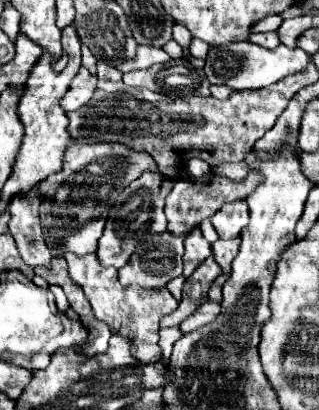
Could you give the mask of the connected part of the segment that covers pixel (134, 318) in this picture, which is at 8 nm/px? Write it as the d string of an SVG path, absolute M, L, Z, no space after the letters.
M64 253L62 257L68 263L70 279L84 289L94 315L100 321L104 321L112 333L120 333L122 337L132 341L132 355L136 355L136 359L142 363L148 363L148 361L152 363L160 359L162 355L158 347L158 321L160 317L172 313L178 307L178 301L172 297L172 293L166 287L152 289L152 291L122 287L118 281L116 269L104 269L96 253L82 255L82 257L74 253Z

